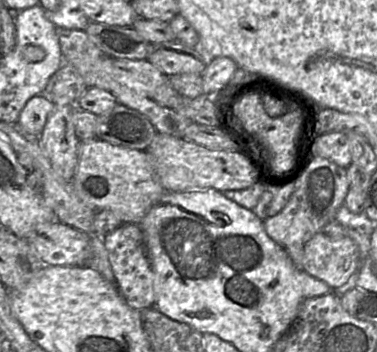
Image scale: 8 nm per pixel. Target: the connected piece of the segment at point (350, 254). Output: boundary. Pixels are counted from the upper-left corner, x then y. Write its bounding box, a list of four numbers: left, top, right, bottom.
[303,232,359,290]

